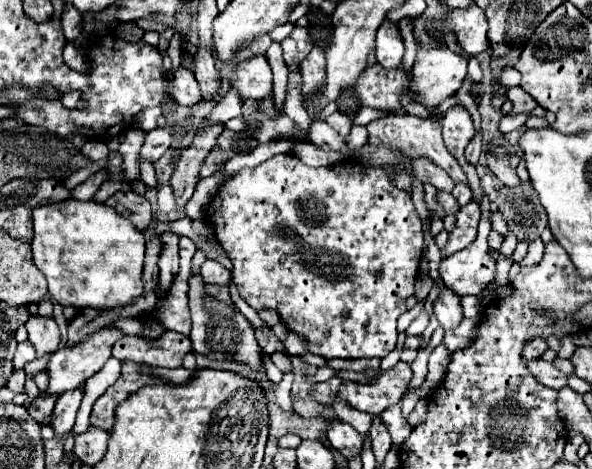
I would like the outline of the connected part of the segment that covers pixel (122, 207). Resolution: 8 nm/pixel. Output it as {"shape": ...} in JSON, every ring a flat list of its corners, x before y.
{"shape":[[117,191,105,201,105,205,113,207,121,217,129,219,139,231,145,231,153,221,151,203,135,191]]}

